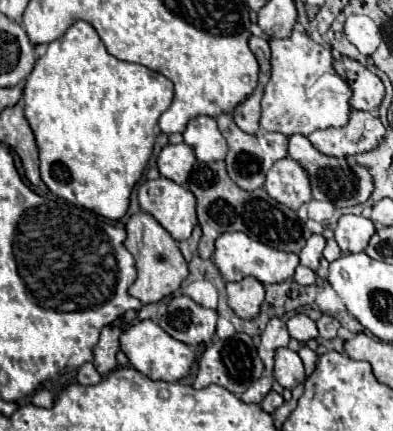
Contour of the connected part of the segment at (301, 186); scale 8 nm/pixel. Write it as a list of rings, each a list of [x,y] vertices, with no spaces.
[[[291,157],[279,159],[269,171],[265,191],[285,207],[297,211],[303,203],[311,201],[311,187],[303,167]]]

